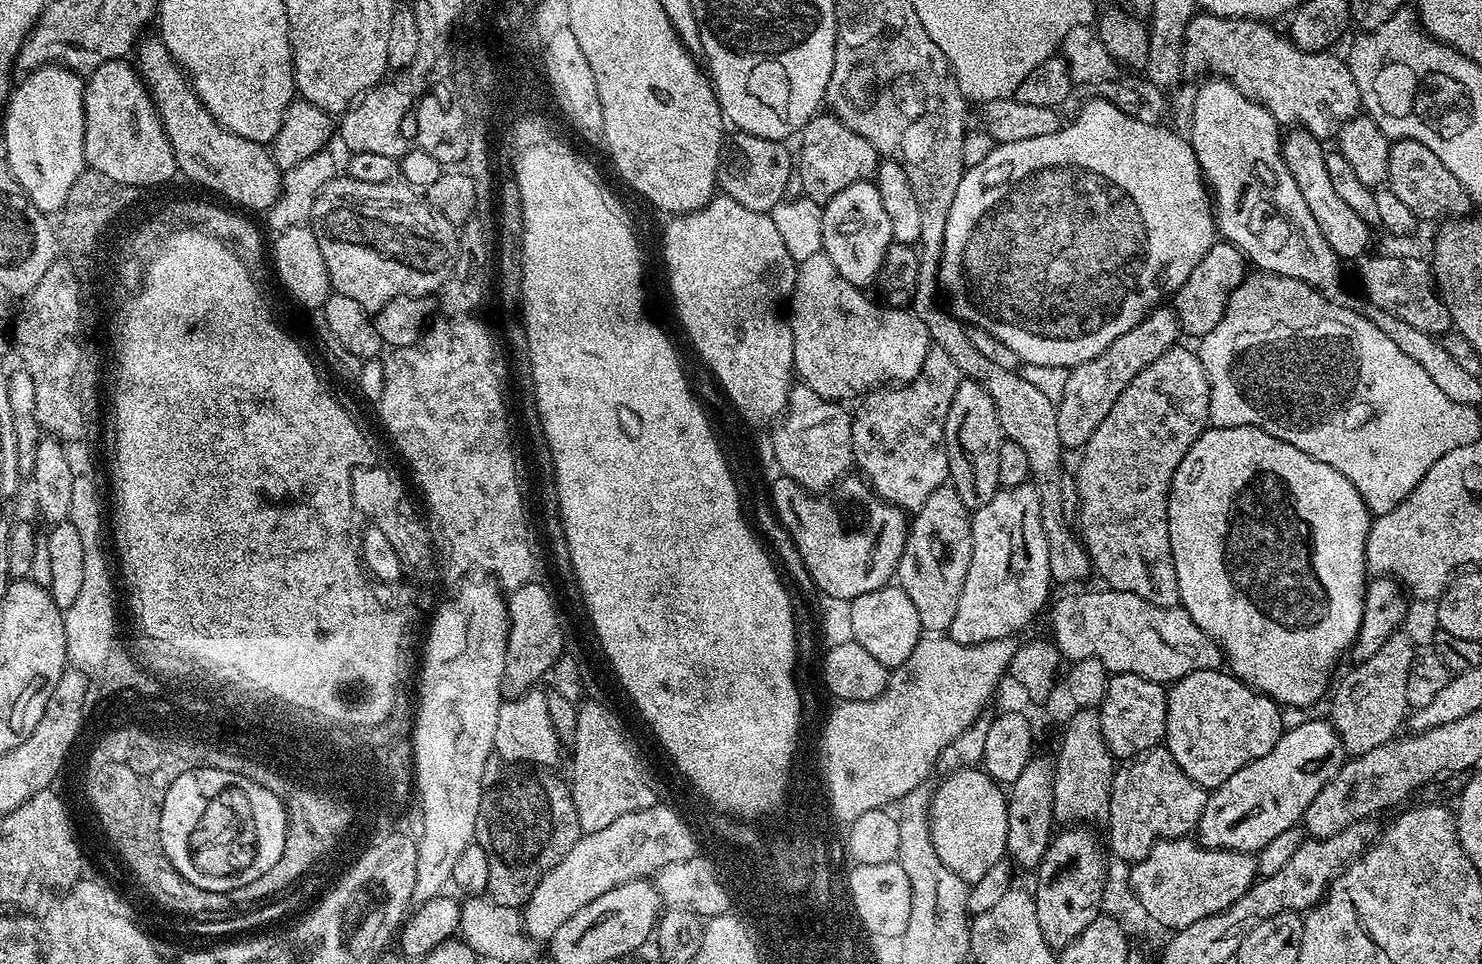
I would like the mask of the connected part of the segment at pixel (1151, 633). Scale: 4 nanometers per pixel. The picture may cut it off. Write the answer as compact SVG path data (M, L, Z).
M1115 590L1103 591L1064 596L1056 605L1055 603L1051 605L1053 608L1050 639L1065 661L1097 659L1109 673L1138 674L1142 678L1165 686L1171 685L1191 672L1221 667L1222 653L1219 644L1201 630L1198 622L1194 622L1194 618L1190 618L1190 614L1182 606L1175 608L1154 606L1138 598L1138 594Z

